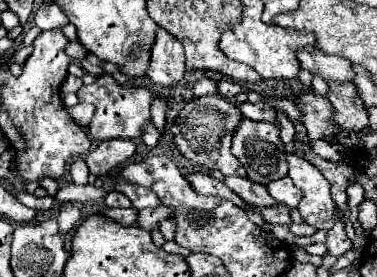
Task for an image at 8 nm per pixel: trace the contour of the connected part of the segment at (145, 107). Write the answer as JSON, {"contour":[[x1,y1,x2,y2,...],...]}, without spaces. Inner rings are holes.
{"contour":[[101,75,91,85,83,85,77,91,77,97,81,103,93,103,95,115,89,123,89,135,95,141,107,141,107,139,139,139,141,129,149,119,149,105,151,97,155,93,147,87,121,87,111,75]]}

